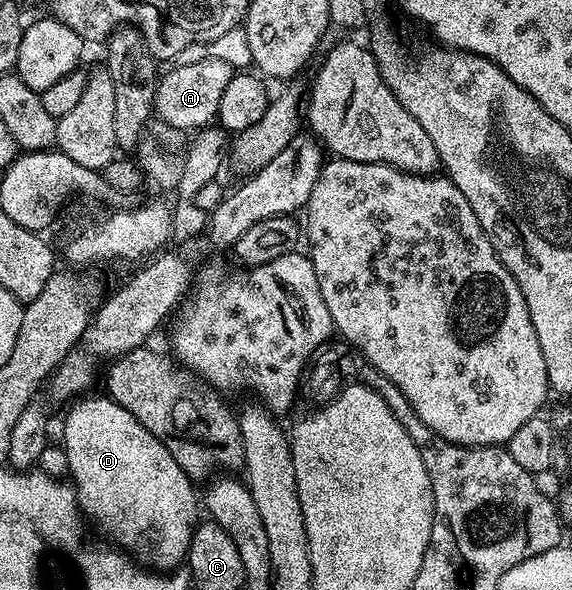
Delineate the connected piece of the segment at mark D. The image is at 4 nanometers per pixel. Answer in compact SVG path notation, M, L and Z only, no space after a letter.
M82 396L69 403L70 411L62 422L60 444L66 450L70 472L69 481L78 495L81 511L98 524L106 534L115 538L133 561L154 572L173 571L181 560L187 557L190 548L190 537L199 521L200 494L194 491L195 483L186 475L184 468L172 460L172 452L128 412L120 408L108 396L90 398Z

